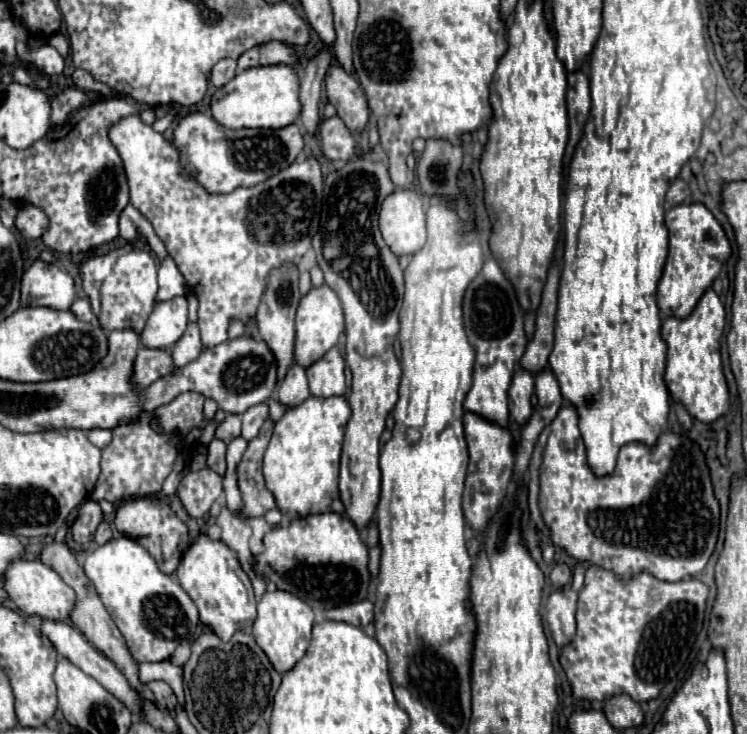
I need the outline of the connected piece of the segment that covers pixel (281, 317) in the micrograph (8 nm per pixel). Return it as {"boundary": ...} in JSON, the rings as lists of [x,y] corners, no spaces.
{"boundary":[[[288,263],[284,267],[272,271],[256,319],[258,319],[258,335],[260,335],[260,339],[270,347],[270,351],[274,353],[274,357],[278,361],[278,383],[286,377],[288,369],[294,365],[294,341],[296,341],[294,315],[296,315],[298,301],[300,301],[298,267]]]}

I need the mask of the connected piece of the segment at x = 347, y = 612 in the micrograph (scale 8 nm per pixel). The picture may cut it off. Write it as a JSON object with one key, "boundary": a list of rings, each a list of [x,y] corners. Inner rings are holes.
{"boundary":[[[368,599],[360,601],[360,603],[350,603],[344,607],[336,607],[336,609],[328,609],[326,617],[330,621],[344,621],[350,625],[360,625],[366,627],[372,621],[372,605]]]}

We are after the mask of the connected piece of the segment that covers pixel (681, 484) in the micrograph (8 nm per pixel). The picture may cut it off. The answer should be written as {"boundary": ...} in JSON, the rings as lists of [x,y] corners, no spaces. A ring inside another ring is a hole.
{"boundary":[[[568,405],[562,407],[556,419],[540,433],[530,471],[532,479],[530,479],[528,507],[532,521],[542,533],[550,535],[554,545],[562,547],[576,561],[590,561],[594,565],[614,571],[624,579],[638,575],[640,571],[648,571],[660,581],[680,581],[698,575],[706,567],[716,547],[720,507],[718,501],[714,499],[704,455],[698,449],[698,445],[692,443],[688,437],[678,437],[664,431],[658,443],[650,451],[642,443],[628,443],[620,449],[614,475],[598,479],[588,471],[586,449],[578,431],[578,415],[576,409]],[[538,467],[542,485],[540,497],[538,497]]]}

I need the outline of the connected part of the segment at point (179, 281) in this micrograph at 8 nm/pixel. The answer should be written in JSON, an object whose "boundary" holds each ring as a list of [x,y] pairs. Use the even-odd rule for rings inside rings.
{"boundary":[[[166,257],[158,267],[158,285],[160,287],[156,293],[156,303],[162,303],[172,297],[188,293],[188,285],[186,285],[182,273],[178,271],[176,263],[170,257]]]}

